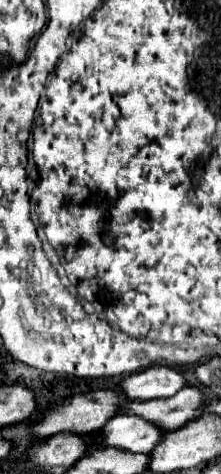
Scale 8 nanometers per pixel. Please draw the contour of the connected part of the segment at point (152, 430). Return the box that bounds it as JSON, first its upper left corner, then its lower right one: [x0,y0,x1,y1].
[102,415,166,453]

